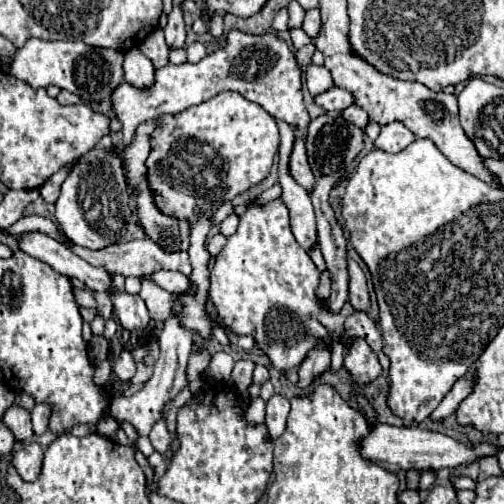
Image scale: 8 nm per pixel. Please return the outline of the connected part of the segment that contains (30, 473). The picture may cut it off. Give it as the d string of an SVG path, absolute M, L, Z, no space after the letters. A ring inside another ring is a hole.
M27 443L21 451L13 455L13 467L25 481L35 481L41 473L41 461L43 461L43 449L39 443Z

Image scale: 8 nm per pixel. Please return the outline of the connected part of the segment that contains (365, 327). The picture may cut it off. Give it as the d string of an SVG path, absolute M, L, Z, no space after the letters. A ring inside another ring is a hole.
M355 311L353 315L347 317L347 335L351 335L351 337L363 337L371 345L371 349L379 355L379 361L381 361L383 369L387 371L387 357L381 351L381 347L383 347L381 331L377 329L375 321L367 313Z

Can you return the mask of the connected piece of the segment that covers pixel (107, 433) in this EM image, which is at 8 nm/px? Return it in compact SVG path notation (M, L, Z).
M105 417L105 419L101 419L99 425L97 425L97 433L103 435L103 437L107 437L107 439L111 439L111 441L115 441L117 429L119 429L119 423L117 423L113 417Z

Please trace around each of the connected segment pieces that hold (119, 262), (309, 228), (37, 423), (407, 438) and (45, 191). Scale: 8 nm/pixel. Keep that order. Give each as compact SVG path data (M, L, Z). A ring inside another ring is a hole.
M141 239L141 241L129 241L129 243L115 243L115 245L109 245L109 247L103 247L103 249L87 249L87 247L81 247L81 245L73 245L69 247L75 255L79 255L81 259L85 259L87 263L91 265L97 265L97 267L105 267L111 275L125 275L125 277L141 277L141 275L151 275L155 271L161 271L161 269L169 269L169 271L181 271L183 275L189 275L191 273L191 263L189 263L189 255L187 251L165 251L163 247L159 247L157 243L153 243L151 239Z
M277 121L281 131L281 145L279 145L279 185L283 189L281 199L289 209L291 215L291 231L297 239L297 243L309 251L313 243L317 241L317 227L315 227L315 215L309 193L291 177L289 173L289 155L293 151L295 143L295 131L291 125Z
M35 405L35 409L31 411L31 423L33 423L33 433L35 435L41 435L45 433L47 429L47 423L49 423L49 413L51 409L47 405Z
M375 423L369 427L369 433L359 441L359 453L363 459L395 473L395 471L409 471L409 469L417 469L417 471L427 471L427 469L441 469L441 467L457 467L463 463L471 463L477 457L487 457L487 455L495 455L501 447L493 447L489 443L481 443L481 445L461 445L455 439L435 433L435 431L427 431L427 429L419 429L419 427L393 427L393 425L385 425L385 423Z
M67 167L55 175L51 175L51 179L47 179L41 187L39 187L39 195L47 201L47 203L55 203L55 199L59 197L59 187L63 183L63 175L67 175Z

